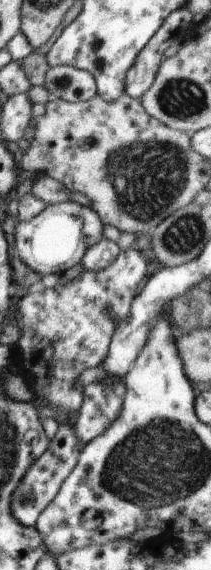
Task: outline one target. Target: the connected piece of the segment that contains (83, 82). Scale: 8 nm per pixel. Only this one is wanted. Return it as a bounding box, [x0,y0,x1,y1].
[42,65,97,103]

